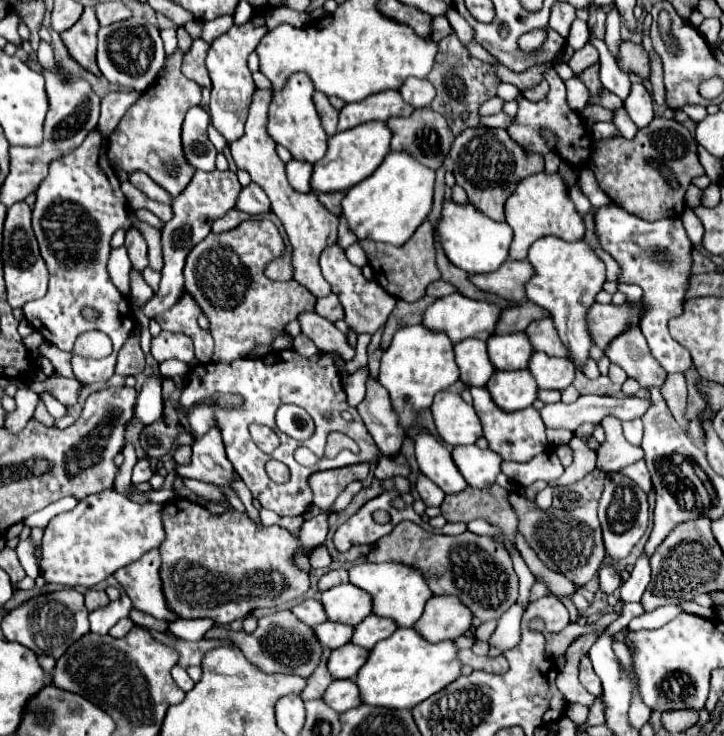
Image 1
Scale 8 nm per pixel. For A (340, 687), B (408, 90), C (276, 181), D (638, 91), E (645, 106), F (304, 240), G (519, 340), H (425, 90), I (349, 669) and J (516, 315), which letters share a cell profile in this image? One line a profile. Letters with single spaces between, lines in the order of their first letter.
A
B H
C F
D E
G
I
J

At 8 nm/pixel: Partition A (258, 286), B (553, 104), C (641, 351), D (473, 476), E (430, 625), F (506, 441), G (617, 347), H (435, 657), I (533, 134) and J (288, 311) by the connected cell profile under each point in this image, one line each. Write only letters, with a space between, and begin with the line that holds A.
A J
B I
C G
D
E
F
H

